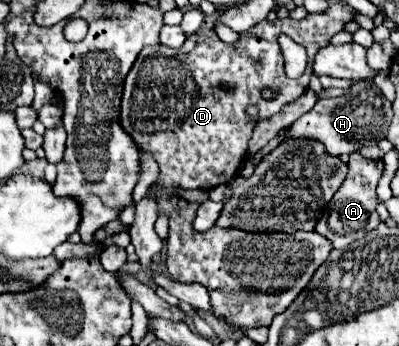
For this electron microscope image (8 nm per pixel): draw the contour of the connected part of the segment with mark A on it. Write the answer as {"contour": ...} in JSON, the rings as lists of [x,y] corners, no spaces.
{"contour":[[[353,152],[349,158],[349,172],[343,182],[343,186],[335,192],[333,202],[327,208],[327,218],[321,218],[315,224],[315,232],[323,234],[333,248],[347,248],[351,242],[363,238],[367,232],[375,230],[379,226],[379,214],[375,212],[377,208],[377,194],[375,186],[383,174],[383,162],[381,160],[367,160],[361,154]]]}

